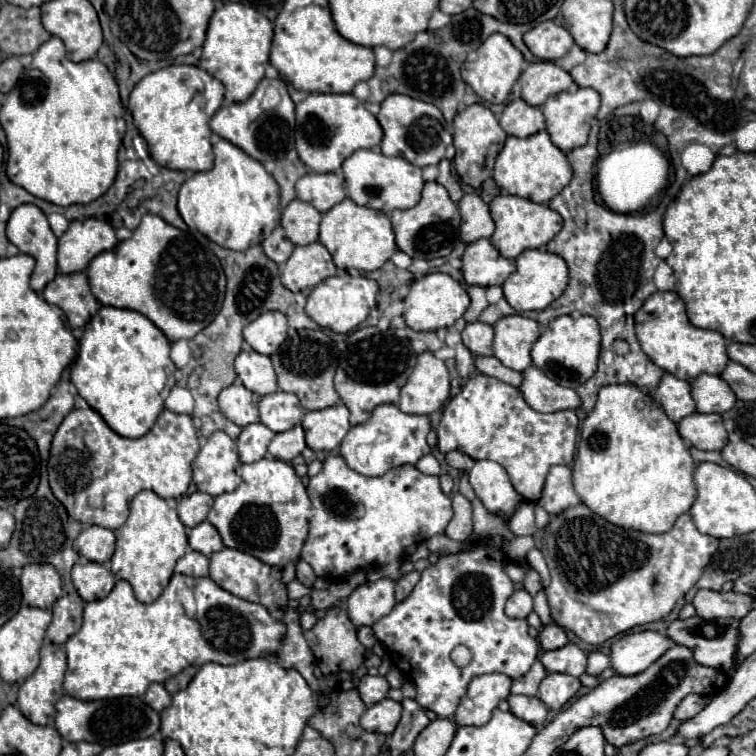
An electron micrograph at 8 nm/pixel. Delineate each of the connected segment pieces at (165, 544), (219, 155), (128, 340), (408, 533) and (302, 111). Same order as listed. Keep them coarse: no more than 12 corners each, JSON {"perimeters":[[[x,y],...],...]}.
{"perimeters":[[[139,492],[111,572],[155,602],[187,552],[185,526],[155,492]],[[227,140],[183,182],[179,214],[229,250],[279,226],[279,186]],[[103,306],[71,382],[113,432],[151,430],[175,384],[171,342]],[[327,456],[301,558],[319,578],[401,578],[443,534],[439,476]],[[353,94],[297,104],[295,148],[313,172],[335,172],[383,140]]]}

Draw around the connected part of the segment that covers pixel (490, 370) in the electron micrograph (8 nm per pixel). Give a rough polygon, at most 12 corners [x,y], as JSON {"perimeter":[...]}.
{"perimeter":[[475,356],[475,368],[519,388],[523,372],[503,366],[495,356]]}

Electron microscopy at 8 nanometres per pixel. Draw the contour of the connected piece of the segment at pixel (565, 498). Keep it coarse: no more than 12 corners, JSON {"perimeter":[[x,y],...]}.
{"perimeter":[[553,466],[537,502],[549,514],[575,504],[571,468]]}

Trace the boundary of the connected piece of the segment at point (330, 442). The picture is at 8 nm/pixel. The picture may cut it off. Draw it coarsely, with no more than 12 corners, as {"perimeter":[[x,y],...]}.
{"perimeter":[[345,404],[307,412],[311,450],[333,450],[349,432]]}

